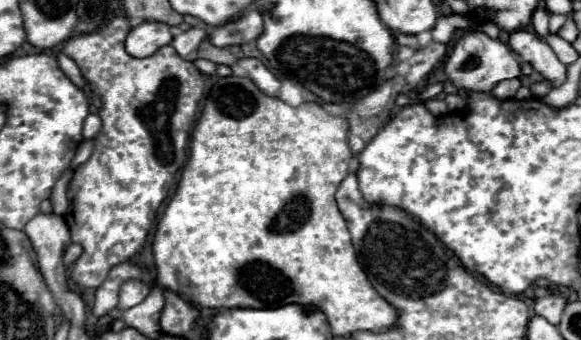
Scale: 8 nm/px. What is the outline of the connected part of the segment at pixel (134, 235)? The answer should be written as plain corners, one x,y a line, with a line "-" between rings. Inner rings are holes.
115,17
92,33
71,37
63,49
63,53
79,65
93,93
103,99
103,109
99,111
105,125
101,129
101,139
107,139
97,147
89,161
75,169
67,191
69,211
65,213
65,221
71,231
71,241
83,247
83,253
71,269
71,279
81,289
97,289
115,265
131,261
141,253
147,241
147,233
155,221
157,209
169,195
177,171
187,159
183,147
187,147
197,105
203,95
203,75
193,67
193,63
183,61
171,45
161,47
151,57
131,57
124,45
130,30
131,26
126,18

